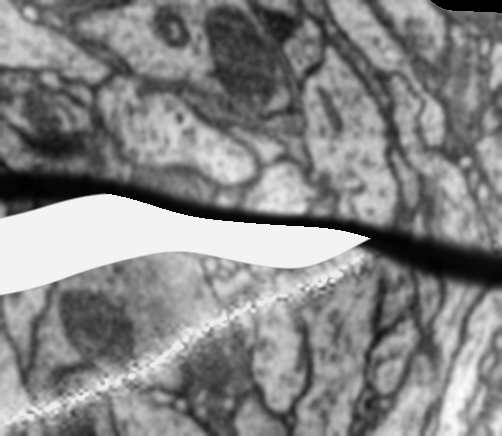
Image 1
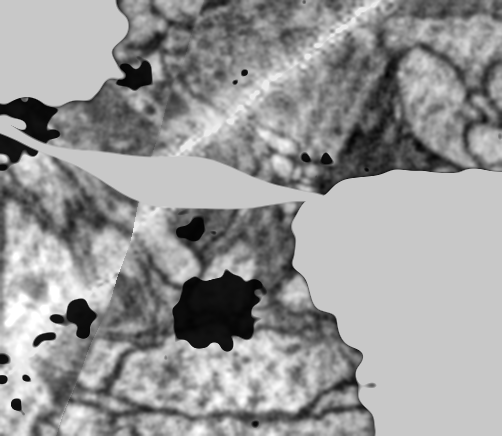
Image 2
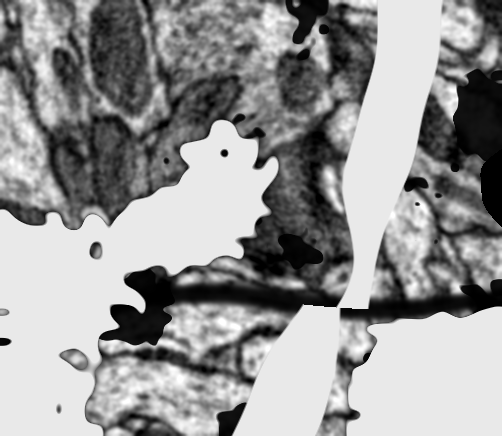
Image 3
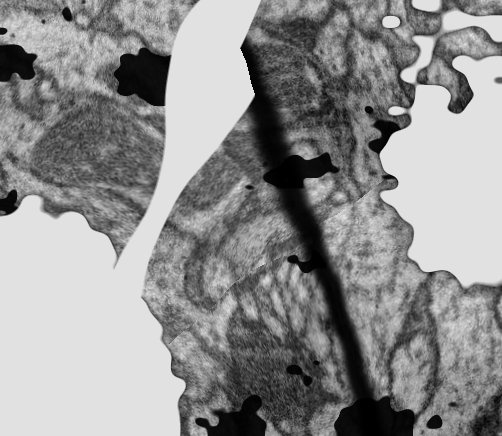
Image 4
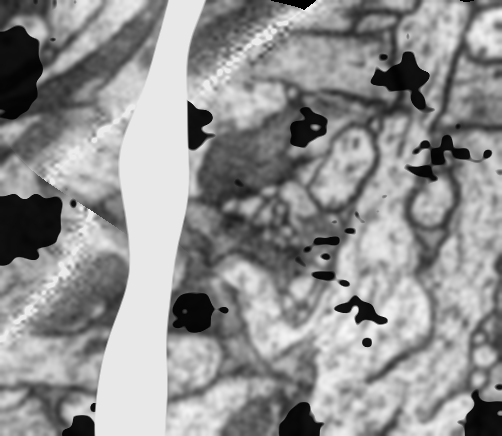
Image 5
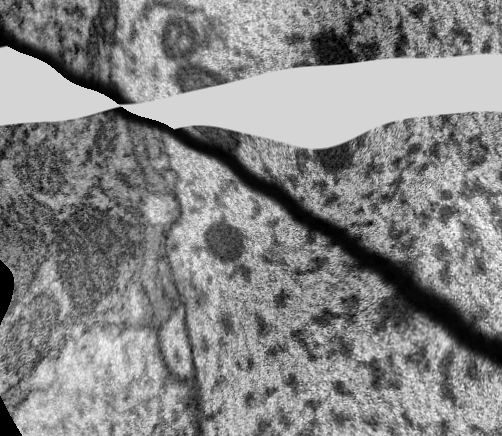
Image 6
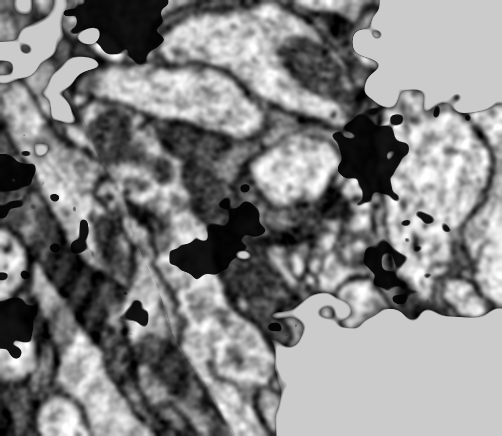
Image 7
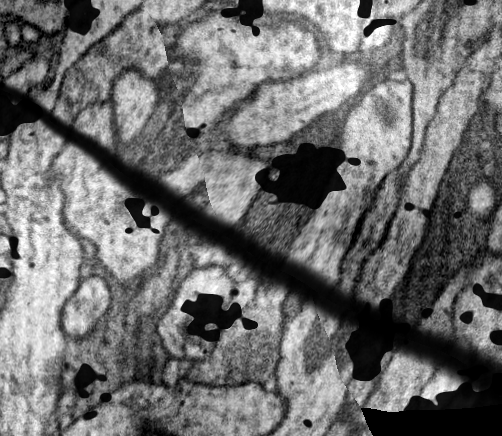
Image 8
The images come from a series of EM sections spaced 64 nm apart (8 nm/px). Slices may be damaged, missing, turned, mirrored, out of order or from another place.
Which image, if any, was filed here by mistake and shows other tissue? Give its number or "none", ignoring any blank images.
6

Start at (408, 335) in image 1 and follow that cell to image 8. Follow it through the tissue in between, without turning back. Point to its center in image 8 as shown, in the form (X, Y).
(94, 296)

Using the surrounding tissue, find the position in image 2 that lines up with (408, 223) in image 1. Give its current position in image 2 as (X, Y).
(286, 412)

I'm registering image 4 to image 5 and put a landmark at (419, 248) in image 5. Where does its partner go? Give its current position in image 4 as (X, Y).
(402, 309)

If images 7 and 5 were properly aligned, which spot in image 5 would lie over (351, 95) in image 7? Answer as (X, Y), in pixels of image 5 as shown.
(287, 399)

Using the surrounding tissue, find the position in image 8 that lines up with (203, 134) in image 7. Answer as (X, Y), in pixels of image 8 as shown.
(304, 131)

